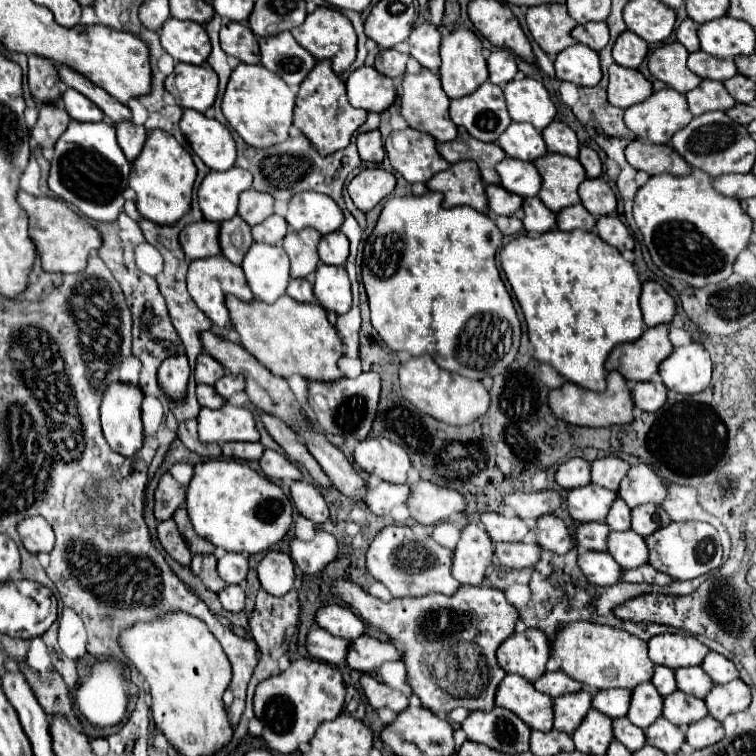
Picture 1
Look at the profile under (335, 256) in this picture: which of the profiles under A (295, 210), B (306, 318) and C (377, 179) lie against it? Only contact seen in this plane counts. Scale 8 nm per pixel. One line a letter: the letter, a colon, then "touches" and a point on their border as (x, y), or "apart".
A: touches (330, 231)
B: apart
C: apart

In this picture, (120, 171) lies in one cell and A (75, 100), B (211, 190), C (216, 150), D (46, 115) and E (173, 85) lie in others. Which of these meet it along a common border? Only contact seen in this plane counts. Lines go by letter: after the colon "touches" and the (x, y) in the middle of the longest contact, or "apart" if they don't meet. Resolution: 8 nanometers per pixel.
A: touches (87, 121)
B: apart
C: apart
D: touches (62, 133)
E: apart

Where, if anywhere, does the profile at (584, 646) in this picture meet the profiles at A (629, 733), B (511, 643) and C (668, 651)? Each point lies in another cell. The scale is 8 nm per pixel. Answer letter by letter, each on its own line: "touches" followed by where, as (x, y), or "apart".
A: apart
B: touches (549, 647)
C: touches (648, 653)

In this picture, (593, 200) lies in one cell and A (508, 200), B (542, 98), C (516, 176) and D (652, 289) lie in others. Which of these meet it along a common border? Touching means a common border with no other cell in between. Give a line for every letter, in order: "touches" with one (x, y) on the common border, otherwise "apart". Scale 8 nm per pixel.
A: apart
B: apart
C: apart
D: apart

